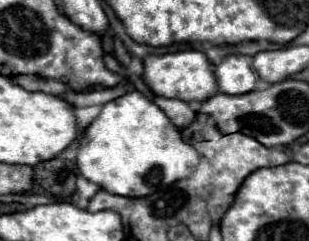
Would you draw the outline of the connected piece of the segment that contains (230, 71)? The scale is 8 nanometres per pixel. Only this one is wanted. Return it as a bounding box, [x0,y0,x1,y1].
[214,55,256,95]

